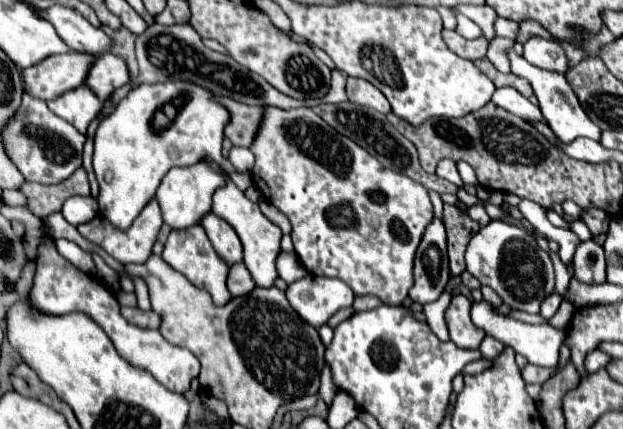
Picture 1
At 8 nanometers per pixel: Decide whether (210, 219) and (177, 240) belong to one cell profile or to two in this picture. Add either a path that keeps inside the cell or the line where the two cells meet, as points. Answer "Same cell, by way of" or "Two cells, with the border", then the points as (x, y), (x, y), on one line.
Two cells, with the border (199, 224), (204, 228), (204, 231), (206, 232), (208, 239), (210, 239), (212, 245), (214, 246), (214, 249), (220, 254), (220, 257), (229, 266)

